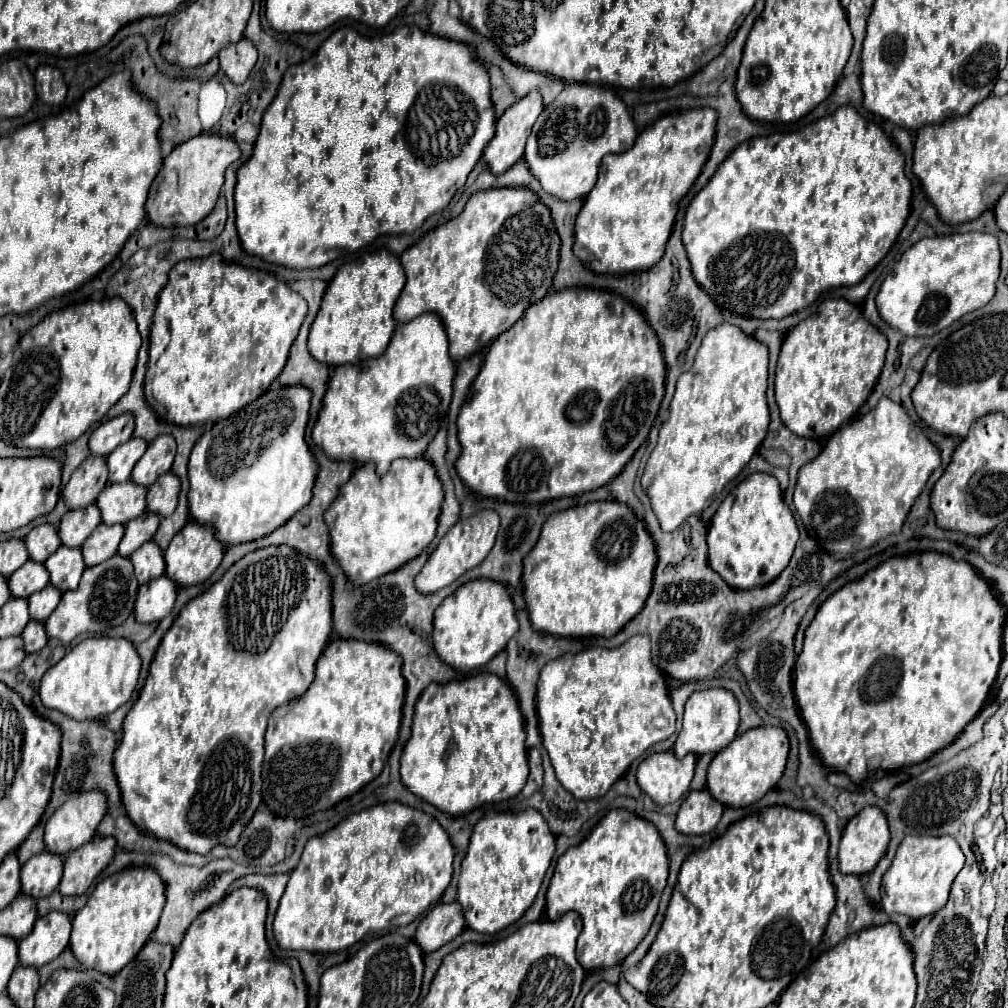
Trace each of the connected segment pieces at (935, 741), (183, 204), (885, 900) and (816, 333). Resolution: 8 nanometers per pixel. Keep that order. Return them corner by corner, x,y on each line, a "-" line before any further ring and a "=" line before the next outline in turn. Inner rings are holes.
921,552
889,558
871,572
867,572
863,578
853,580
843,588
839,588
837,592
833,592
821,604
813,622
805,630
803,650
797,656
793,670
793,692
799,706
799,714
809,730
811,744
817,750
821,762
827,768
845,772
847,776
851,776
851,780
861,782
867,776
867,772
873,772
877,768
897,770
903,766
919,764
931,758
935,752
949,746
985,704
985,698
1001,664
1001,634
1005,616
1007,612
1003,604
993,596
989,584
981,578
981,574
965,560
955,560
951,554
943,552
=
199,134
197,138
179,144
163,160
163,168
157,174
149,198
145,202
147,218
153,226
193,226
201,222
215,206
221,186
225,182
225,170
241,156
237,142
219,134
=
905,836
893,864
883,874
881,908
887,914
899,912
913,920
937,914
945,904
951,884
963,868
963,852
951,836
=
843,298
823,300
813,316
789,330
779,354
775,372
775,400
783,424
793,430
793,434
809,436
813,440
827,438
837,432
871,394
885,362
885,350
885,336
863,318
857,306
849,304

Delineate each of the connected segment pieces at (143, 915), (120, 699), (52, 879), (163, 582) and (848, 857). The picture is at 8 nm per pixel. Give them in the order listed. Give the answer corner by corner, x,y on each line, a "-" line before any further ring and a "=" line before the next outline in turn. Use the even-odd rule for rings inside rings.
127,868
107,876
95,886
87,904
75,914
69,948
83,966
113,976
113,972
125,968
145,946
151,932
157,928
163,904
165,884
153,868
=
87,638
73,646
55,666
51,666
39,688
39,696
47,708
59,710
75,720
99,720
123,706
139,678
141,658
135,646
125,638
=
41,852
31,856
21,868
21,892
35,900
49,896
61,880
63,860
55,854
=
167,576
155,578
139,586
135,602
135,618
139,624
157,624
171,614
175,606
177,586
=
865,806
857,816
853,816
845,830
839,844
839,868
843,874
855,874
865,876
869,874
877,862
883,858
889,844
889,826
883,812
879,812
875,806

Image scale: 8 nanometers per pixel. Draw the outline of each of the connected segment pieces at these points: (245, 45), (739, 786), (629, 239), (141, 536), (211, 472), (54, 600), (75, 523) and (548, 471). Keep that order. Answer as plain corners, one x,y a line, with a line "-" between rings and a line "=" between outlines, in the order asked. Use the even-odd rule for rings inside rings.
241,38
237,44
229,44
219,52
219,66
233,84
243,84
251,74
255,62
257,48
247,38
=
759,726
739,734
725,750
721,750
709,764
707,790
715,800
725,806
749,806
757,802
765,792
773,790
779,782
789,754
789,740
783,728
=
695,108
665,114
641,131
633,148
601,162
597,184
585,196
575,224
575,256
595,274
649,270
665,252
677,204
697,180
715,142
717,112
=
145,512
139,518
125,524
125,534
123,534
123,540
119,544
119,554
121,556
131,556
139,546
149,542
159,528
159,520
161,518
157,514
=
275,386
275,388
267,390
261,398
257,398
255,402
251,402
249,406
245,406
243,410
239,410
233,416
229,416
229,418
219,420
217,424
213,424
213,428
209,432
205,432
197,440
197,444
195,444
195,448
191,452
191,458
189,458
189,494
187,494
189,496
189,512
191,512
191,518
195,522
215,528
217,540
221,540
221,544
225,544
225,546
245,544
245,542
253,542
253,540
257,540
261,536
267,536
273,530
277,530
279,526
283,526
295,512
299,512
303,506
309,504
311,494
313,494
315,476
317,476
315,458
309,452
309,446
305,442
305,424
307,424
307,418
309,418
309,400
311,400
311,390
305,388
305,386
-
237,460
247,460
247,466
235,466
=
51,584
47,588
43,588
41,592
35,592
29,598
29,614
33,620
37,622
45,622
49,618
49,614
57,608
61,600
61,592
57,588
53,588
=
91,504
91,506
81,508
81,510
69,510
61,518
57,532
59,532
61,542
65,546
79,548
89,538
93,528
97,528
99,524
101,524
101,512
95,504
=
567,288
561,292
547,294
541,302
533,304
525,312
525,316
517,320
513,328
509,328
509,332
503,332
489,346
489,352
485,354
483,368
477,374
477,380
469,390
469,400
465,400
457,418
459,444
461,444
461,456
457,458
459,478
477,498
509,500
511,504
537,504
565,496
579,496
589,490
605,486
611,478
615,478
623,470
623,466
633,458
635,450
645,442
665,392
665,372
667,366
663,360
657,334
647,324
643,312
623,296
595,288

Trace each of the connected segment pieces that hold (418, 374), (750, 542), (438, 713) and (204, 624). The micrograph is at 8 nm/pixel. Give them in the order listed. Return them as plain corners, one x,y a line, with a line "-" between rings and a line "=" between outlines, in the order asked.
417,316
409,324
395,330
383,356
361,362
357,366
337,366
327,382
323,406
313,426
313,442
323,448
331,460
349,460
357,464
375,464
379,476
389,470
395,458
419,458
437,434
443,418
447,416
453,394
455,364
449,358
449,342
439,316
=
757,472
733,488
715,512
709,532
709,566
731,588
753,588
773,582
789,564
799,530
787,504
783,502
781,488
775,476
=
481,672
465,680
429,684
419,696
413,714
411,738
401,756
401,782
419,798
449,816
467,814
489,802
503,802
521,792
529,774
523,716
515,692
497,674
=
267,546
243,556
207,592
189,600
181,610
179,618
163,636
155,652
145,686
139,694
139,700
133,704
133,708
129,710
123,722
123,738
113,754
113,768
121,788
121,800
133,824
157,836
159,840
169,840
171,844
177,844
181,850
187,852
207,854
213,846
219,844
233,846
239,840
245,824
249,824
249,820
253,818
253,814
261,804
261,764
263,764
263,736
267,730
267,720
277,706
291,702
307,692
311,680
315,678
315,662
321,656
323,648
327,646
329,634
331,634
331,580
325,574
325,568
317,560
309,560
305,554
289,546

